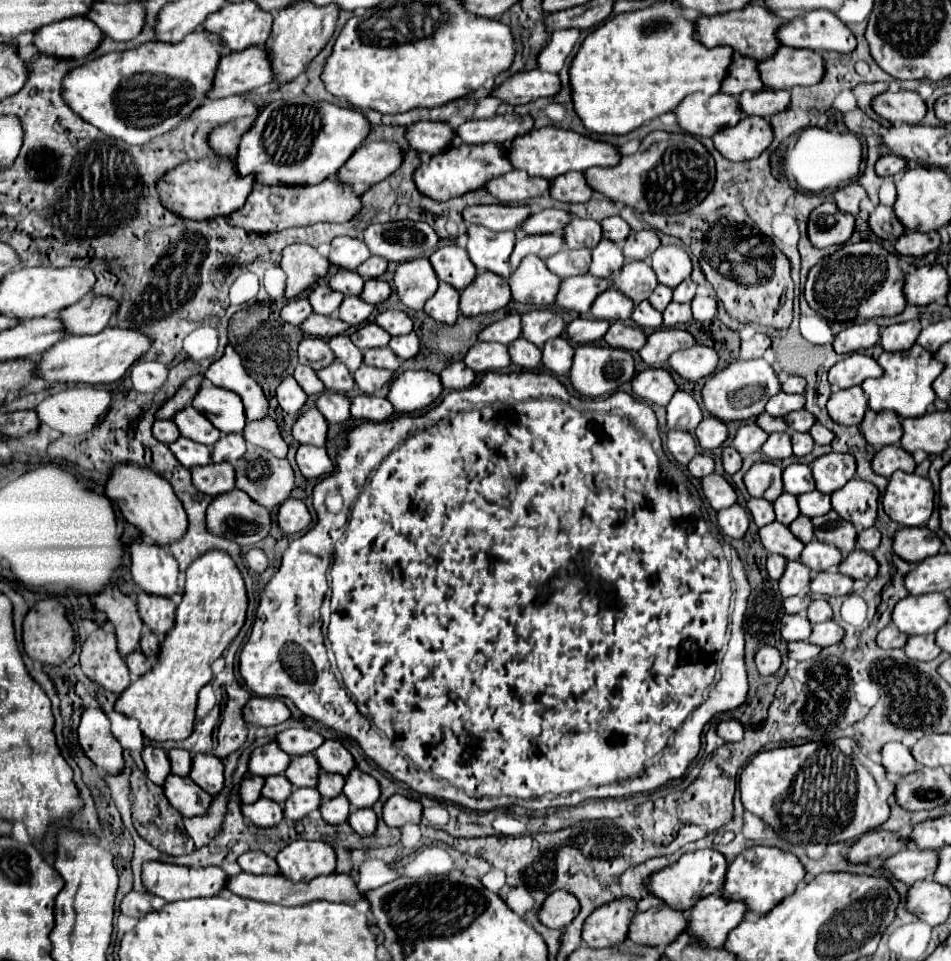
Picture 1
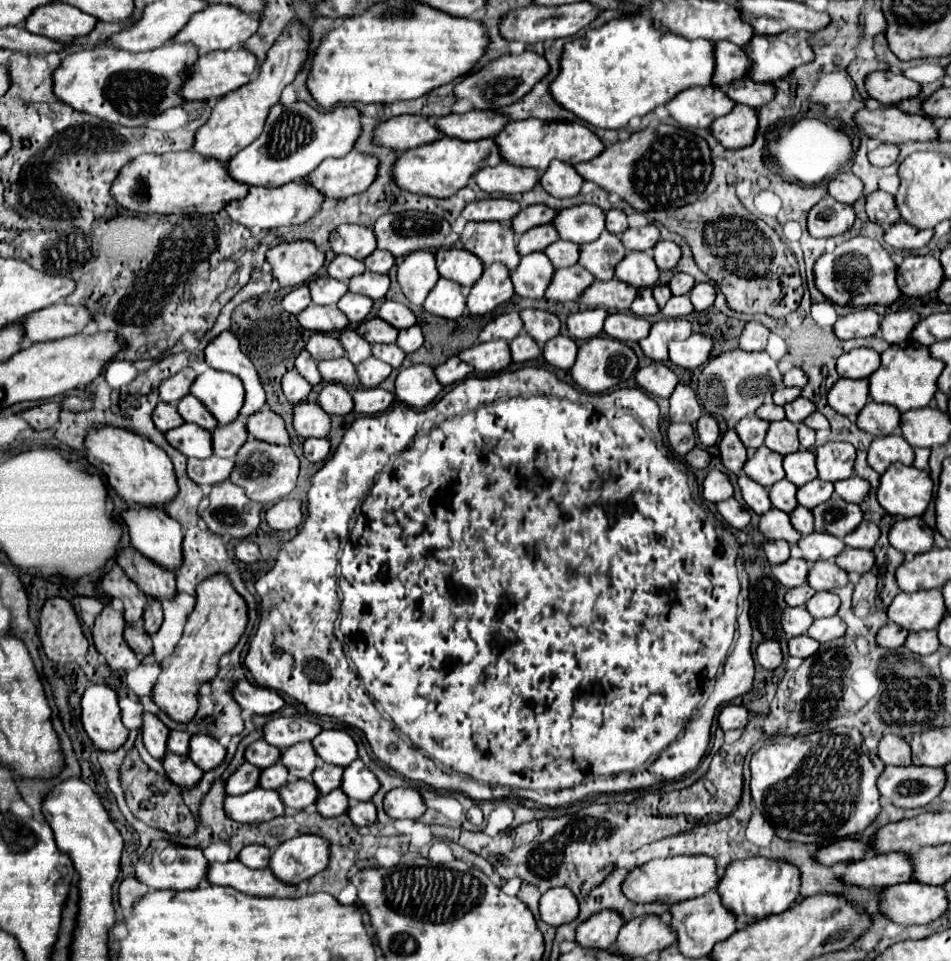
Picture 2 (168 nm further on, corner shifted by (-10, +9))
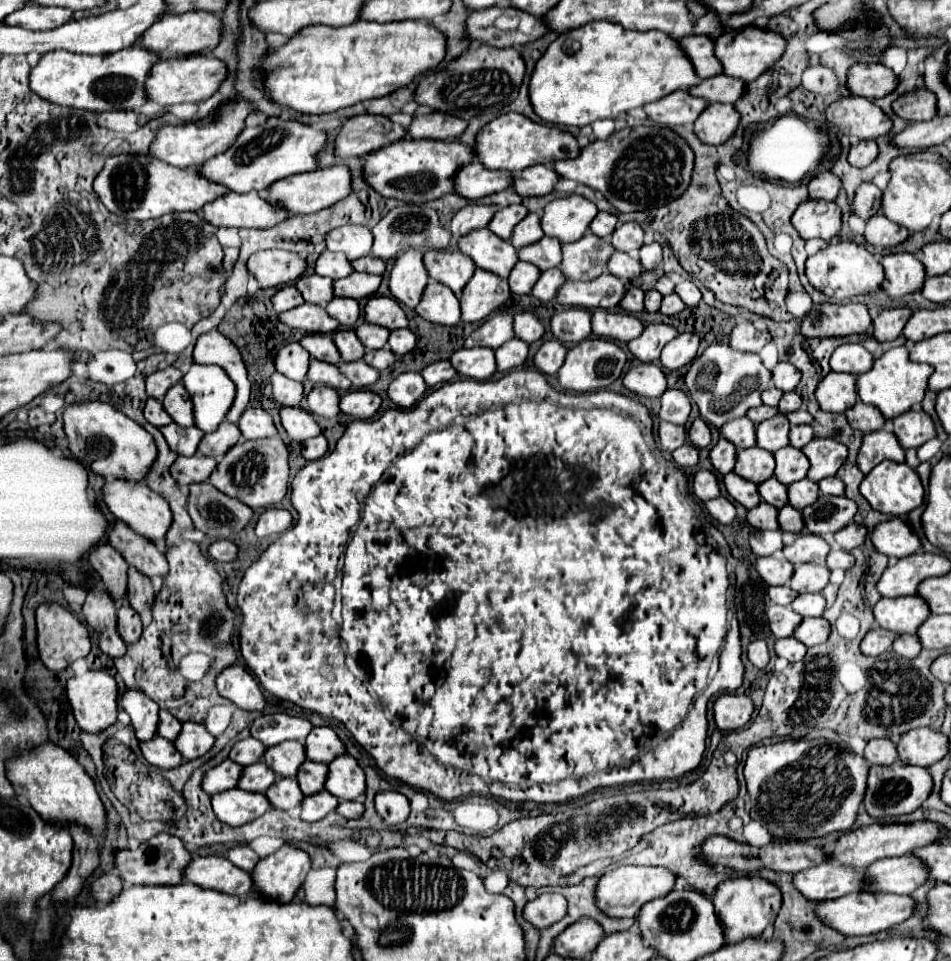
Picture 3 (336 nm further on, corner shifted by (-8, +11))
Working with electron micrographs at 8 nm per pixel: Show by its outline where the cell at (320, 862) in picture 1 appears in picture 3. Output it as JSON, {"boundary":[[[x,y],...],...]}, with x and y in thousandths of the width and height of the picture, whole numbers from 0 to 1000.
{"boundary":[[[297,879],[286,890],[273,894],[263,911],[267,913],[267,925],[275,933],[288,933],[288,938],[307,938],[311,927],[320,919],[324,906],[326,906],[326,892],[324,892],[324,888],[320,888],[318,883],[311,883],[307,879]]]}

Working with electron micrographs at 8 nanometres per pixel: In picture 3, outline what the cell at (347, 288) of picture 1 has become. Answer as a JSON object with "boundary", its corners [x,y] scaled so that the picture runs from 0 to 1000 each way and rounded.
{"boundary":[[[341,261],[336,267],[334,267],[334,272],[332,272],[332,284],[334,286],[339,286],[339,288],[347,288],[347,290],[360,290],[360,288],[364,288],[362,284],[370,284],[372,280],[370,280],[370,276],[368,276],[368,272],[364,270],[364,265],[362,263],[349,263],[349,261]]]}

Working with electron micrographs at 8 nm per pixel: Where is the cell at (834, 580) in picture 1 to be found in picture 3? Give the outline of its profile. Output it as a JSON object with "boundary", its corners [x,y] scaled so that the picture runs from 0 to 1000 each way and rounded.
{"boundary":[[[858,586],[839,588],[835,592],[831,611],[837,617],[860,617],[871,609],[871,602],[873,602],[873,594],[869,588],[858,588]]]}

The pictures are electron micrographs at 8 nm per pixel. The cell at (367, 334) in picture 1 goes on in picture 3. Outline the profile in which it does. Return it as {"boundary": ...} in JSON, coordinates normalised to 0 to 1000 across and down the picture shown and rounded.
{"boundary":[[[381,336],[379,340],[374,340],[374,349],[381,355],[381,359],[385,363],[402,363],[406,361],[408,355],[408,342],[402,342],[400,338],[391,338],[391,336]]]}

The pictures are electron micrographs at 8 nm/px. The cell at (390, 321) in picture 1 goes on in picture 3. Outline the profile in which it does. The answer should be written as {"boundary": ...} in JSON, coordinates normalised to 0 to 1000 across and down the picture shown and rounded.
{"boundary":[[[389,309],[389,313],[383,319],[383,332],[410,344],[429,340],[429,332],[423,319],[412,309]]]}

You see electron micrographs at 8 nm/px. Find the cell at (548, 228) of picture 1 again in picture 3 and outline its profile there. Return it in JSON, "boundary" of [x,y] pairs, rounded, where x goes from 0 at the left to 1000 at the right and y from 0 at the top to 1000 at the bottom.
{"boundary":[[[549,213],[528,215],[528,217],[524,217],[522,224],[515,228],[513,238],[515,238],[519,245],[524,245],[524,247],[534,249],[536,242],[538,242],[538,238],[540,238],[540,234],[545,234],[545,232],[553,226],[553,222],[555,222],[555,220],[553,220]]]}

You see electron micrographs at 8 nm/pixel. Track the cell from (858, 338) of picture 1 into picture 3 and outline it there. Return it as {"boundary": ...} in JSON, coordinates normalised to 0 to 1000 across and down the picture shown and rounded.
{"boundary":[[[864,315],[862,322],[854,322],[843,330],[841,347],[845,351],[892,351],[898,347],[911,347],[917,338],[911,317],[904,315]]]}

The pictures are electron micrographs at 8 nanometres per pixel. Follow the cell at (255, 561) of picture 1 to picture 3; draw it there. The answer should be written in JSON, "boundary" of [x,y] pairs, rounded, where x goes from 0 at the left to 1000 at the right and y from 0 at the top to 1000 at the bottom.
{"boundary":[[[238,561],[233,563],[225,563],[221,569],[219,569],[219,578],[225,582],[225,584],[246,584],[248,582],[248,575],[250,575],[250,569]]]}

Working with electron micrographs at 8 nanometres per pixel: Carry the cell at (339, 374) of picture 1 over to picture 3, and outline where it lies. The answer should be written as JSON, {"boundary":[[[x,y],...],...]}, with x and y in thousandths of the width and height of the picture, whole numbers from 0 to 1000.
{"boundary":[[[326,374],[326,384],[324,384],[322,392],[324,392],[328,399],[345,401],[345,403],[358,407],[358,409],[368,407],[368,396],[355,386],[355,382],[353,382],[353,380],[347,380],[347,378],[341,378],[341,376]]]}

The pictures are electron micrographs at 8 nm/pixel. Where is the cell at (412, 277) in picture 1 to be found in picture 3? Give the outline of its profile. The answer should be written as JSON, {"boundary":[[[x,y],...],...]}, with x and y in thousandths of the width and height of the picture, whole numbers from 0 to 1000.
{"boundary":[[[431,259],[423,263],[410,284],[410,305],[419,315],[425,315],[427,319],[435,322],[444,309],[444,303],[450,294],[450,282],[444,274],[444,263],[437,259]]]}

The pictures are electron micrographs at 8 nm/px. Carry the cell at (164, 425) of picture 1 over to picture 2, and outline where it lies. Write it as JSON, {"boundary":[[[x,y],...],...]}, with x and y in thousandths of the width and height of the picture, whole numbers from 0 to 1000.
{"boundary":[[[166,419],[164,426],[162,426],[160,436],[162,436],[162,442],[166,444],[166,448],[170,448],[170,451],[175,451],[183,444],[189,444],[193,440],[193,436],[185,428],[185,424],[177,421],[177,419]]]}

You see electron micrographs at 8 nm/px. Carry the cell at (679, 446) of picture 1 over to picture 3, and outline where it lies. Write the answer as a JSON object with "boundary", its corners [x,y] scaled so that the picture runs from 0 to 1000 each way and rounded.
{"boundary":[[[696,438],[692,444],[692,457],[694,457],[696,469],[707,471],[709,467],[713,467],[715,463],[721,461],[721,446],[717,442]]]}

